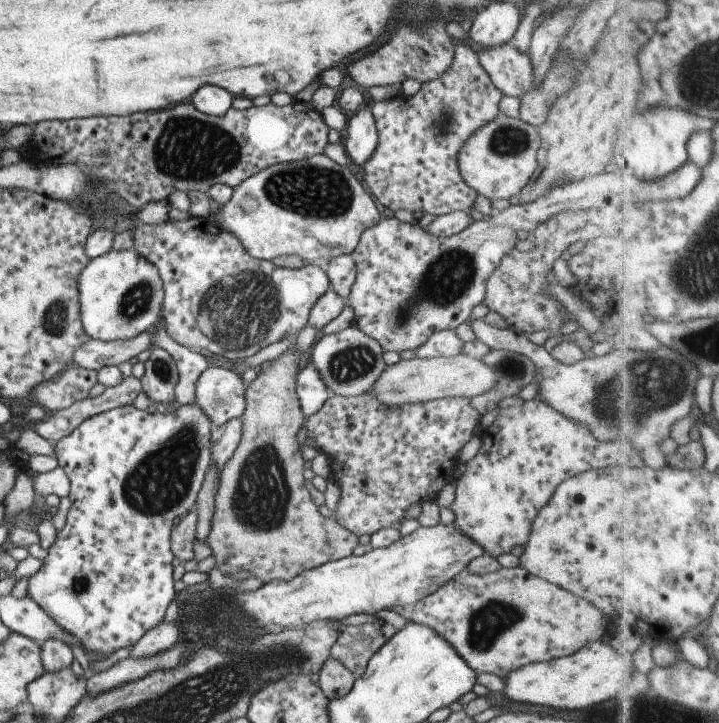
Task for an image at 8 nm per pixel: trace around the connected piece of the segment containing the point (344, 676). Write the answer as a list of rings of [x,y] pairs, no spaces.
[[[331,656],[324,662],[319,672],[319,687],[328,700],[336,700],[348,694],[357,677],[344,662]]]

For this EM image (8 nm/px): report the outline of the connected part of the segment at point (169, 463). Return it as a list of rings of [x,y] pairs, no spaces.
[[[194,402],[192,406],[180,406],[176,409],[168,410],[168,412],[150,412],[150,410],[141,410],[133,405],[124,405],[115,409],[100,412],[87,418],[68,436],[61,438],[54,445],[55,454],[58,464],[68,475],[72,500],[72,506],[66,518],[64,528],[56,534],[54,544],[48,548],[48,556],[44,558],[42,566],[34,576],[29,578],[28,594],[34,602],[38,602],[38,606],[48,612],[48,616],[68,634],[72,634],[76,640],[80,640],[80,644],[92,652],[92,654],[102,654],[102,656],[110,656],[116,650],[122,647],[129,647],[130,644],[139,646],[144,637],[152,628],[156,628],[158,624],[164,622],[166,611],[170,604],[176,599],[176,591],[174,590],[173,580],[173,557],[171,551],[171,540],[174,537],[174,520],[186,516],[190,510],[196,508],[198,500],[198,492],[204,482],[207,469],[210,464],[210,438],[214,424],[210,420],[210,416],[198,406],[198,402]]]

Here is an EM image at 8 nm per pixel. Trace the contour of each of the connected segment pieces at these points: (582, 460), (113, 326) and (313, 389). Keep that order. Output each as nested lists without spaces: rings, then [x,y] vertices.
[[[508,396],[499,402],[496,419],[488,429],[478,434],[481,447],[474,458],[467,464],[466,472],[457,479],[455,499],[450,505],[455,515],[454,526],[472,538],[484,555],[497,558],[511,552],[513,547],[524,546],[530,538],[534,518],[550,502],[558,484],[577,474],[589,470],[606,467],[633,466],[644,463],[646,447],[638,443],[632,436],[625,434],[625,424],[620,424],[620,432],[608,443],[600,443],[590,432],[590,428],[582,422],[574,422],[564,418],[564,414],[546,404],[542,398],[524,401],[520,396]]]
[[[135,248],[112,250],[90,259],[78,276],[82,328],[100,341],[130,340],[151,329],[162,318],[164,284],[160,270]]]
[[[314,364],[299,370],[295,387],[298,404],[300,404],[302,414],[306,419],[310,418],[312,414],[316,414],[330,396],[328,388],[324,386],[324,382],[322,382],[318,370],[314,368]]]

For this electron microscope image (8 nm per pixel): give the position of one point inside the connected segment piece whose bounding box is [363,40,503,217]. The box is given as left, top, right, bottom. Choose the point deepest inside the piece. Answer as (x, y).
(415, 167)

